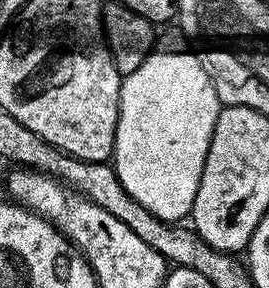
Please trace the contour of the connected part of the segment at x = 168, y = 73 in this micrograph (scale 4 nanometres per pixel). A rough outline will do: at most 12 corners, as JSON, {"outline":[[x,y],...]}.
{"outline":[[198,55],[123,77],[112,159],[128,196],[181,223],[220,109]]}

